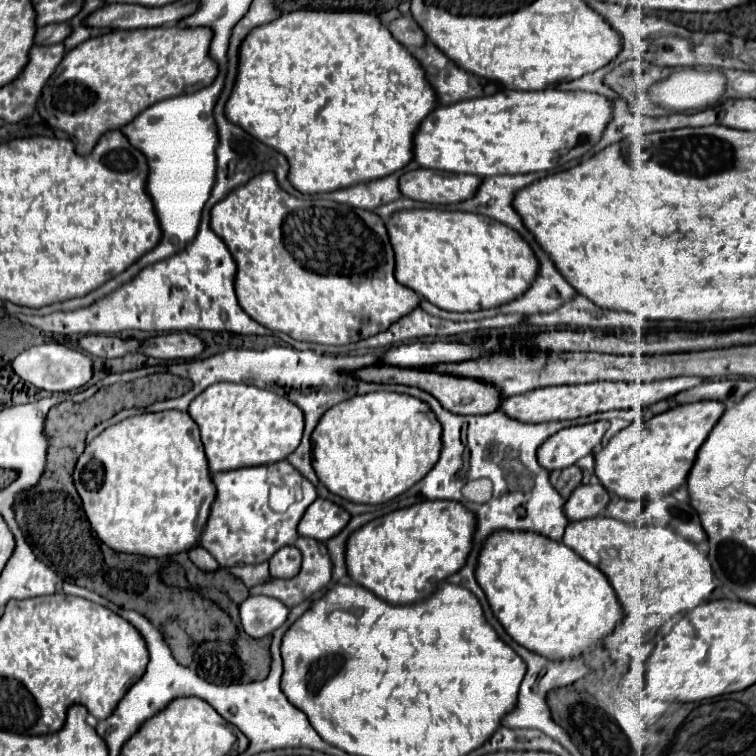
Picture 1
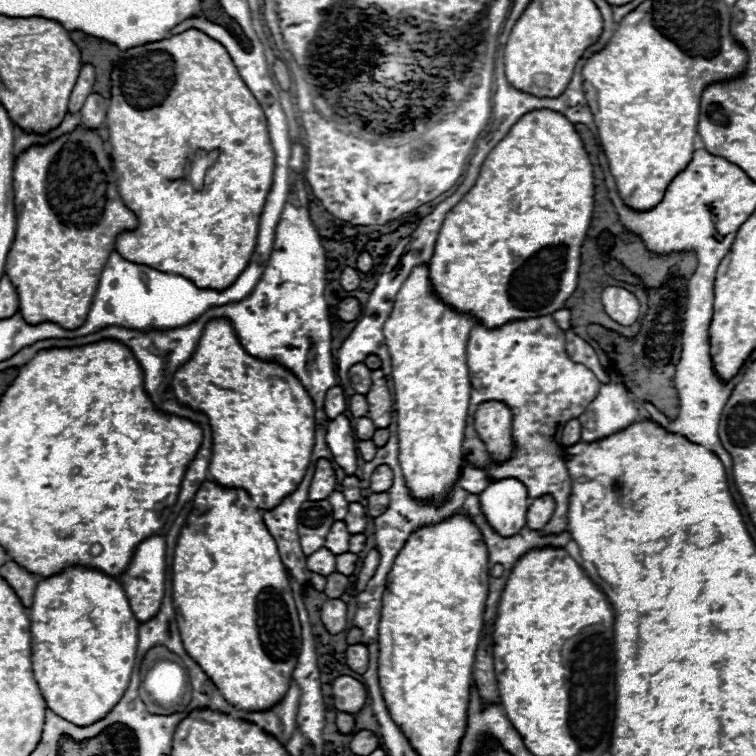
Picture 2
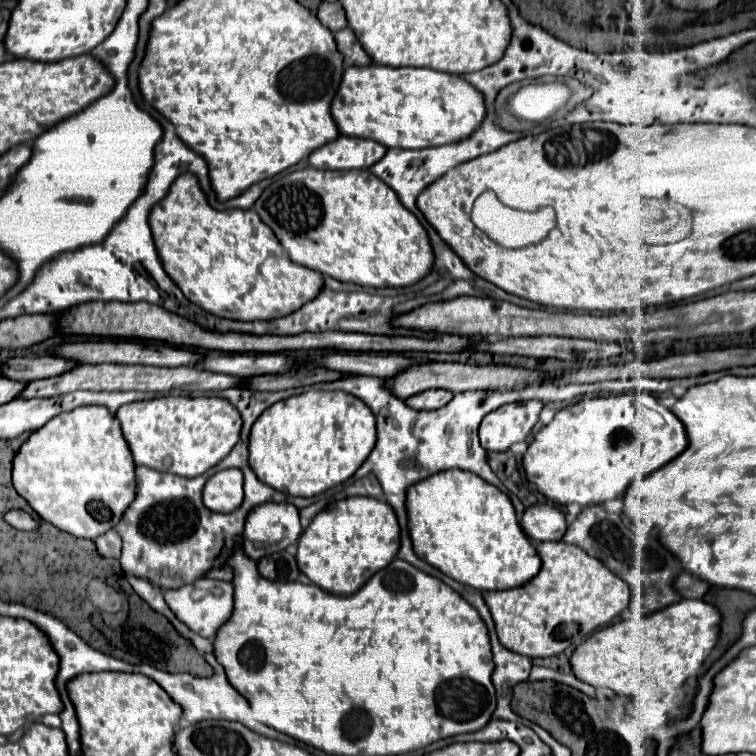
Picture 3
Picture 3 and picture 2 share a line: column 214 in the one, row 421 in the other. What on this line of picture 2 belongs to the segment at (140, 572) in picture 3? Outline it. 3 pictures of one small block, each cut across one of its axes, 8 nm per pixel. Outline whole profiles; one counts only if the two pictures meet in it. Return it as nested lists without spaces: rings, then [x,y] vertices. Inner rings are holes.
[[[550,314],[540,316],[540,318],[524,318],[524,320],[506,322],[504,326],[498,326],[498,328],[486,328],[484,324],[478,322],[472,328],[467,344],[467,365],[470,368],[470,378],[472,378],[472,394],[470,394],[470,408],[468,408],[468,430],[464,436],[464,458],[474,466],[484,466],[492,480],[518,478],[520,482],[526,484],[530,498],[538,498],[540,494],[552,494],[556,500],[556,508],[554,508],[554,516],[546,524],[546,532],[562,532],[568,524],[566,514],[568,514],[568,498],[572,490],[572,480],[564,466],[563,428],[568,420],[578,418],[586,410],[586,406],[592,402],[592,398],[598,394],[598,388],[600,388],[600,382],[592,374],[592,370],[588,370],[582,364],[572,362],[564,346],[566,346],[564,330],[556,326]],[[484,400],[502,400],[512,410],[512,436],[516,438],[518,452],[508,462],[491,461],[485,444],[480,442],[476,432],[472,432],[472,414],[476,412],[476,406]]]

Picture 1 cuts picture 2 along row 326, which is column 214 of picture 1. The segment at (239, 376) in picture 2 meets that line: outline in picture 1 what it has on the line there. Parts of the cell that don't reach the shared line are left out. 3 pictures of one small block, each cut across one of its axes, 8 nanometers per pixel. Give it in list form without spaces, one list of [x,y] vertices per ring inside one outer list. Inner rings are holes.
[[[274,172],[256,174],[254,178],[250,178],[240,188],[234,188],[224,200],[220,200],[210,210],[210,228],[216,232],[216,236],[222,238],[222,242],[228,246],[232,258],[236,260],[234,288],[236,288],[238,304],[242,306],[242,310],[252,320],[256,320],[258,324],[262,324],[262,326],[266,326],[266,328],[270,328],[274,332],[284,332],[284,334],[292,336],[294,340],[316,342],[316,344],[332,344],[332,346],[358,342],[362,338],[368,338],[368,336],[374,336],[378,332],[384,332],[390,324],[394,324],[398,318],[406,316],[408,312],[412,312],[418,306],[418,294],[414,290],[398,284],[396,278],[394,278],[394,252],[392,252],[392,246],[390,246],[390,240],[388,240],[388,232],[384,228],[382,218],[378,218],[370,210],[348,208],[346,204],[336,204],[336,202],[330,202],[330,200],[300,200],[300,198],[294,198],[294,196],[290,196],[288,192],[284,192],[276,184]]]

